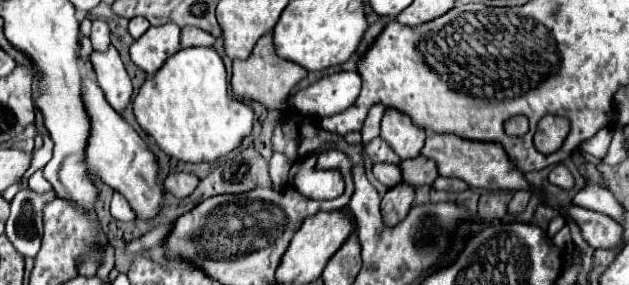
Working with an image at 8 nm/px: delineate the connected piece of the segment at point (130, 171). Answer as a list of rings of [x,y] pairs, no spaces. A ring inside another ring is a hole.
[[[83,78],[81,86],[81,98],[85,100],[85,110],[89,114],[91,126],[89,144],[85,146],[89,170],[93,170],[101,178],[101,182],[111,186],[115,192],[121,192],[131,204],[137,218],[153,218],[163,204],[163,188],[157,184],[157,162],[153,152],[147,148],[141,136],[107,104],[103,90],[95,80]]]

